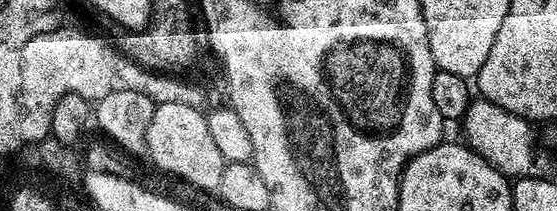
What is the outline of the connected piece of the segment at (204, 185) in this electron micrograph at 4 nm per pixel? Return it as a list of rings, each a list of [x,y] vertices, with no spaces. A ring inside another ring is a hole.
[[[179,104],[154,106],[147,143],[148,158],[153,158],[150,160],[157,170],[173,175],[181,183],[195,185],[200,191],[220,192],[226,161],[211,137],[206,112]]]

